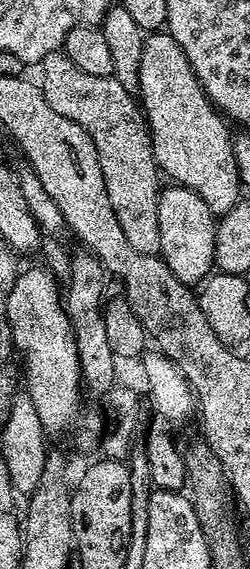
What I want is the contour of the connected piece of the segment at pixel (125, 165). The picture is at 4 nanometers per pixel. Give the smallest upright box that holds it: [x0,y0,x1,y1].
[39,52,159,254]

